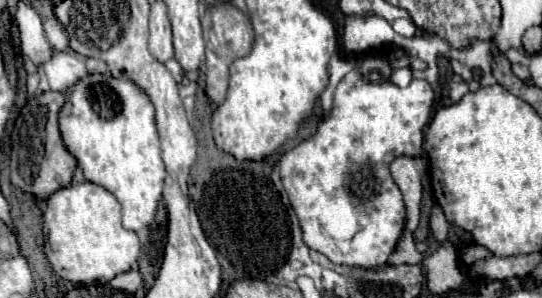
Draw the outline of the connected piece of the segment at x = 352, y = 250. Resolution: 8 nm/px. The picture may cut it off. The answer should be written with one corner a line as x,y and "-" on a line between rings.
365,58
363,64
351,70
335,88
333,108
319,120
317,130
293,150
281,154
279,168
281,180
289,194
291,206
301,222
303,240
309,248
325,254
337,266
375,268
385,266
389,254
395,250
397,240
405,228
405,204
403,196
389,174
389,164
397,156
421,156
425,126
431,120
433,90
425,80
413,80
407,88
399,88
391,82
369,84
363,80
371,68
379,70
385,78
393,68
387,60

